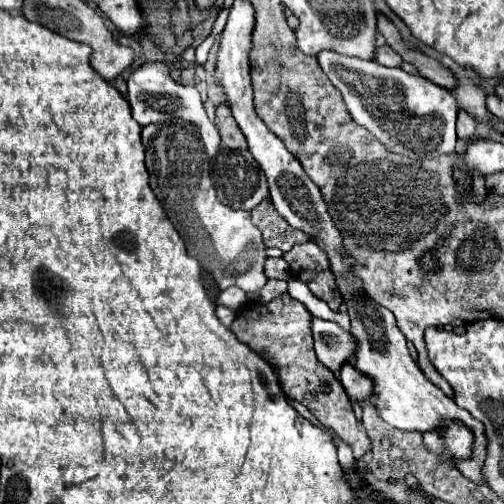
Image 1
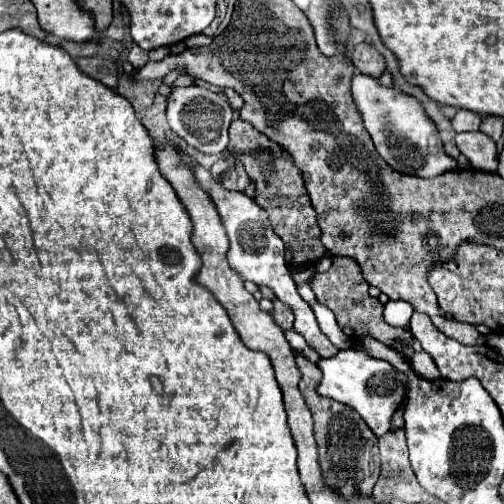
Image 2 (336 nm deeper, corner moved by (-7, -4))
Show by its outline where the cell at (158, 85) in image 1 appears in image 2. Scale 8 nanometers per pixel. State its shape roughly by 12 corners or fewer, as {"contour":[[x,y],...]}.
{"contour":[[175,87],[171,129],[201,153],[223,153],[231,105],[207,87]]}

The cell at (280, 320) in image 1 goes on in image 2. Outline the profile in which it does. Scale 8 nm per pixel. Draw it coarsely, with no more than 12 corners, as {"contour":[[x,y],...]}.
{"contour":[[297,353],[325,485],[369,497],[377,437],[359,413],[315,393],[319,367]]}

